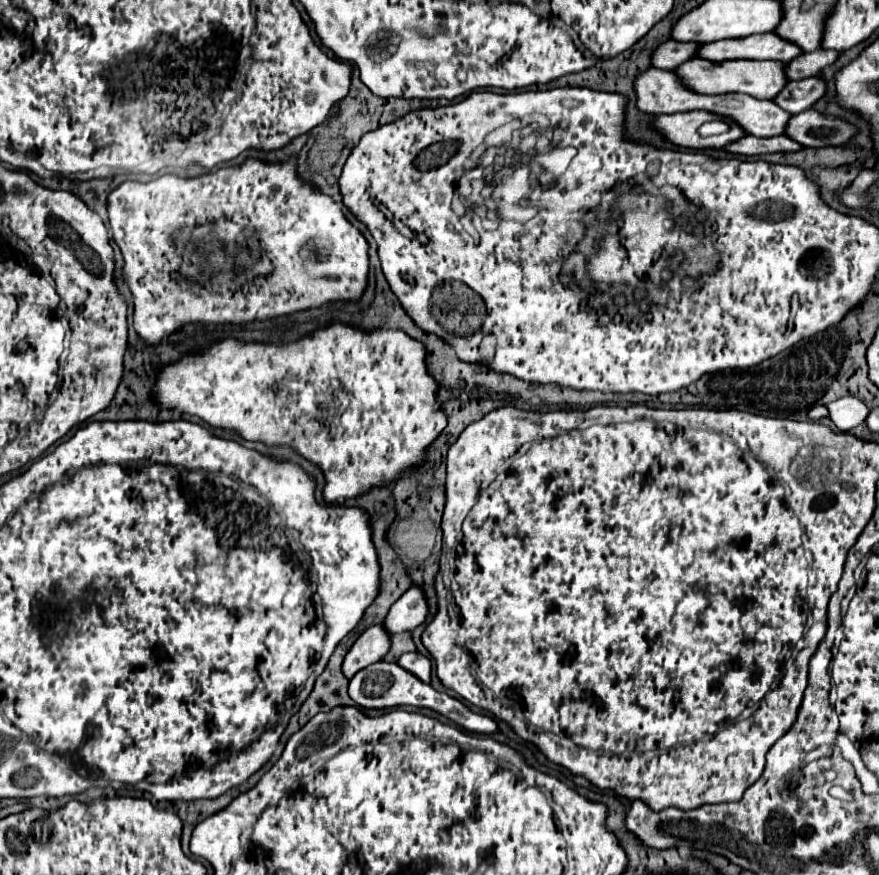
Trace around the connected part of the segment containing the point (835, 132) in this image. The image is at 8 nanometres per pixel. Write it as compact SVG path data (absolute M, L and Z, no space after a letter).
M806 110L802 114L790 116L790 122L786 124L786 134L788 138L794 138L794 142L802 146L840 146L848 142L856 130L840 120L840 118L830 118L824 114L818 114L816 110Z

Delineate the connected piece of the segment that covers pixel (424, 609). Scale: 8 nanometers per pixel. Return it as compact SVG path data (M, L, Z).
M418 586L408 588L390 608L388 616L384 618L384 630L388 634L408 632L420 626L428 616L428 604Z

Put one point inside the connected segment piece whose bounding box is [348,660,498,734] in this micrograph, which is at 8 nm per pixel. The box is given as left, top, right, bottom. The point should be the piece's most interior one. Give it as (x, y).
(381, 685)

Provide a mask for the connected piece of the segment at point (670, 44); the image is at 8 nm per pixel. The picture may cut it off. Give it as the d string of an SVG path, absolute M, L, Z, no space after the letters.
M666 40L652 52L652 66L660 70L674 70L682 62L694 58L694 52L698 50L698 46L700 44L694 44L694 42Z

